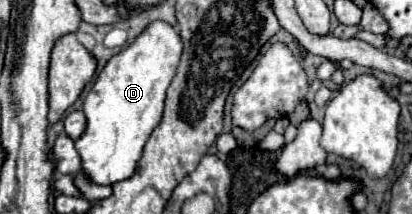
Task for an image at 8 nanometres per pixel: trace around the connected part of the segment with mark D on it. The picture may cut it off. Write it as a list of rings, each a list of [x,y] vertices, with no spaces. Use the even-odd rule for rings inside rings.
[[[152,22],[128,48],[108,60],[84,98],[86,130],[76,140],[82,172],[92,184],[116,184],[128,180],[142,158],[152,130],[162,120],[166,90],[182,56],[182,40],[166,22]]]

